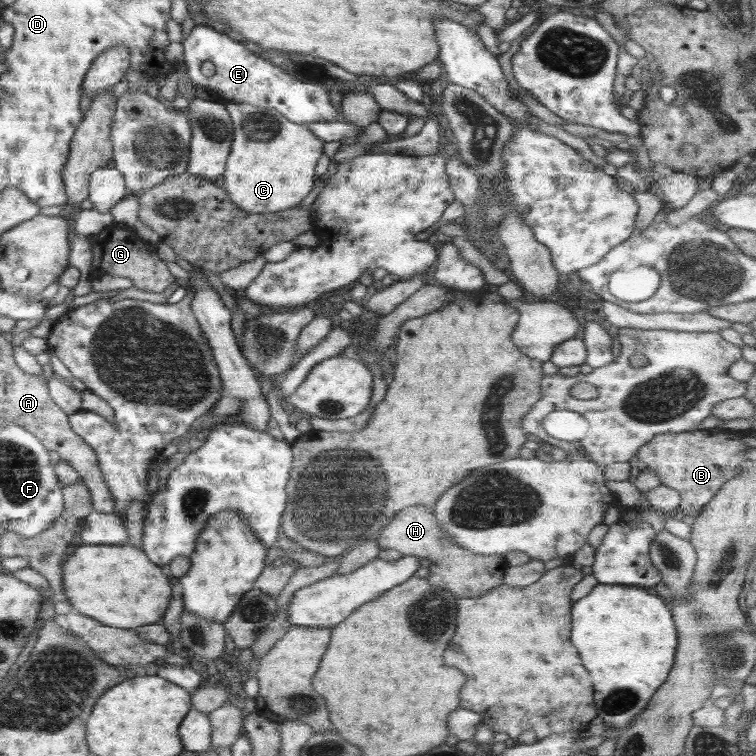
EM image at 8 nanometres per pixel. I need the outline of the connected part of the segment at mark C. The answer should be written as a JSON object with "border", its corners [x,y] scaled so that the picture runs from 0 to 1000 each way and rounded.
{"border":[[[299,136],[310,169],[310,184],[302,205],[296,233],[296,251],[315,276],[329,282],[358,282],[393,271],[407,259],[418,243],[418,217],[426,209],[430,188],[419,183],[405,164],[384,161],[365,144],[325,136]]]}

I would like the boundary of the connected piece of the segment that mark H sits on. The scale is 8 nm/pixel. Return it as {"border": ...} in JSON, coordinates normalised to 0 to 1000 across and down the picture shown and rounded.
{"border":[[[542,669],[529,675],[500,705],[497,714],[503,728],[524,728],[533,735],[542,734],[571,742],[566,769],[571,774],[593,779],[604,792],[630,791],[664,774],[664,763],[673,749],[661,733],[623,733],[602,722],[578,693],[573,672]]]}

